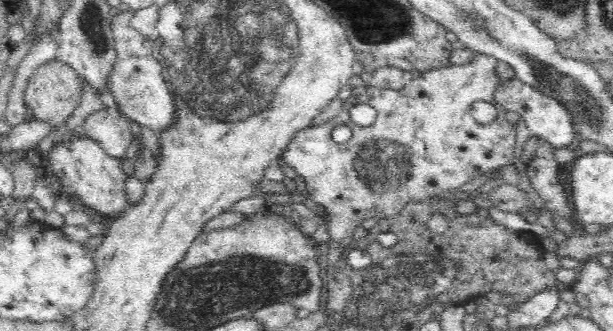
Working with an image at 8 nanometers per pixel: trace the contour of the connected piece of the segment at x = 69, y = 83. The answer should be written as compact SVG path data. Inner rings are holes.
M55 57L36 67L29 85L26 87L25 104L29 106L29 114L35 118L45 118L51 122L64 123L81 102L83 97L84 78L69 62Z

